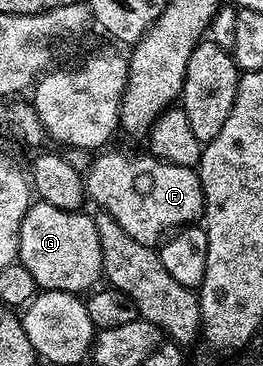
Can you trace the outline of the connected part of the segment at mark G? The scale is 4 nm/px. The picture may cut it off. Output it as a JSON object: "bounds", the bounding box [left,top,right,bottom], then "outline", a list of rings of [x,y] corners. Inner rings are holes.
{"bounds":[17,200,103,294],"outline":[[[42,200],[30,203],[19,226],[17,260],[27,266],[38,289],[76,294],[85,294],[96,289],[103,276],[103,250],[93,216],[85,213],[85,210],[59,210],[59,206],[51,206]]]}

